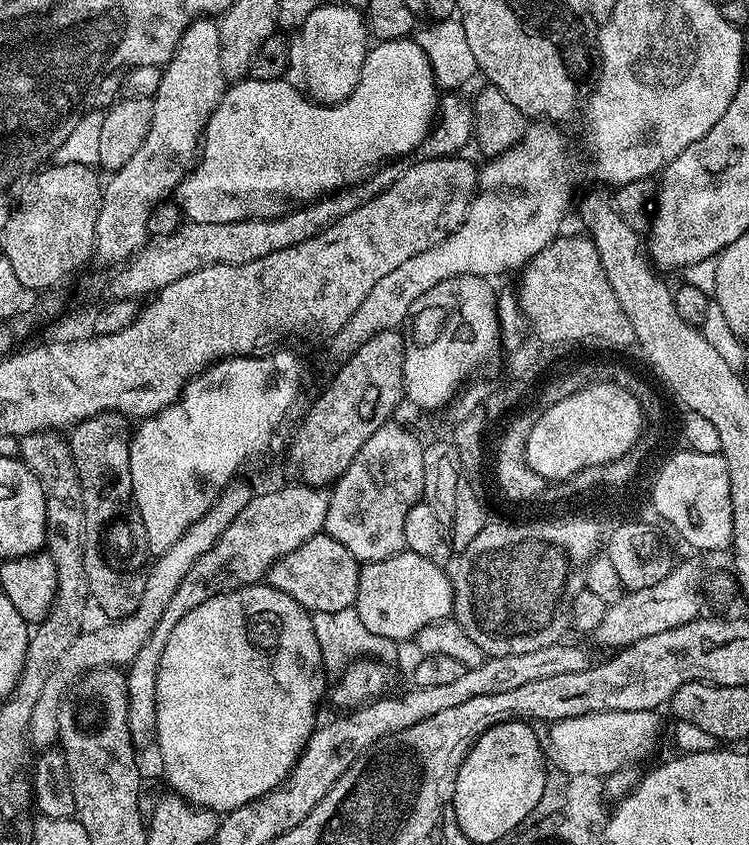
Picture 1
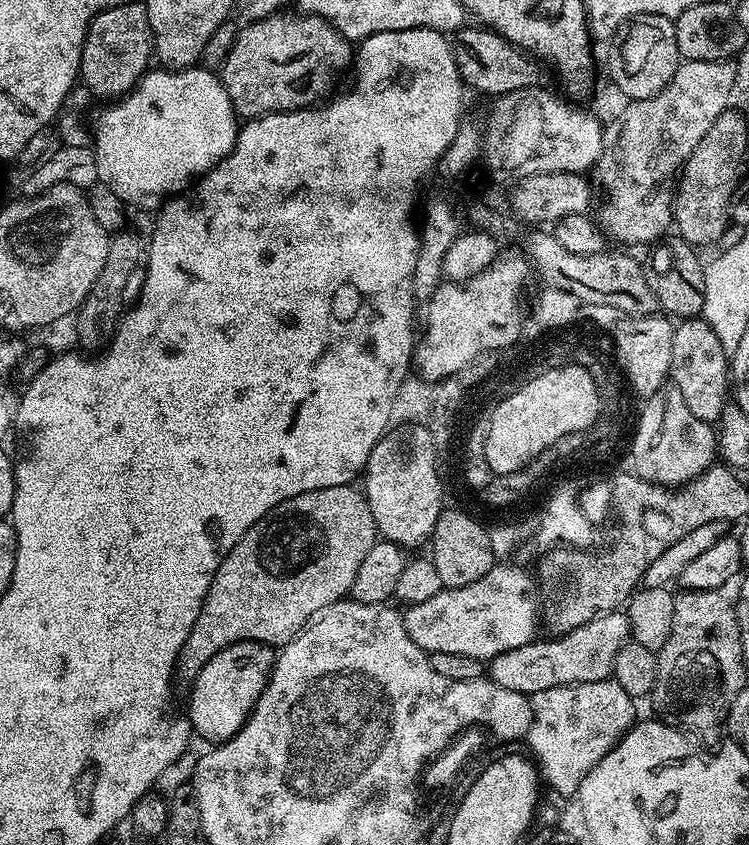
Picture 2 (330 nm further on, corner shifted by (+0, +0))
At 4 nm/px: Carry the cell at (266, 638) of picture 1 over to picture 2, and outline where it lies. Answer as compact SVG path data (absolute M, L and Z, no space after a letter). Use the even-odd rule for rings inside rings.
M253 640L231 644L214 654L190 684L192 697L188 700L186 716L195 735L205 736L211 742L223 742L237 736L272 678L273 663L273 649Z

